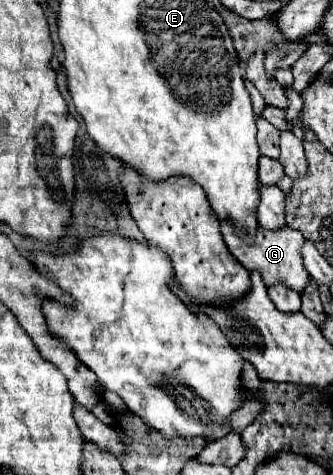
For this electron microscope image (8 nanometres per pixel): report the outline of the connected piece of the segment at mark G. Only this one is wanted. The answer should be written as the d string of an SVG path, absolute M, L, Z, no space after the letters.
M222 219L222 221L220 221L220 227L222 227L222 235L224 235L224 241L226 241L230 253L232 253L248 271L258 269L258 271L262 273L262 279L264 279L266 285L274 285L276 281L284 281L290 289L294 289L294 291L298 291L298 293L306 287L310 275L308 275L308 271L306 271L304 265L302 265L300 247L302 247L302 239L304 239L304 237L302 237L300 231L294 231L294 229L290 229L288 225L284 225L282 229L276 229L276 231L258 227L252 245L248 245L230 221Z

